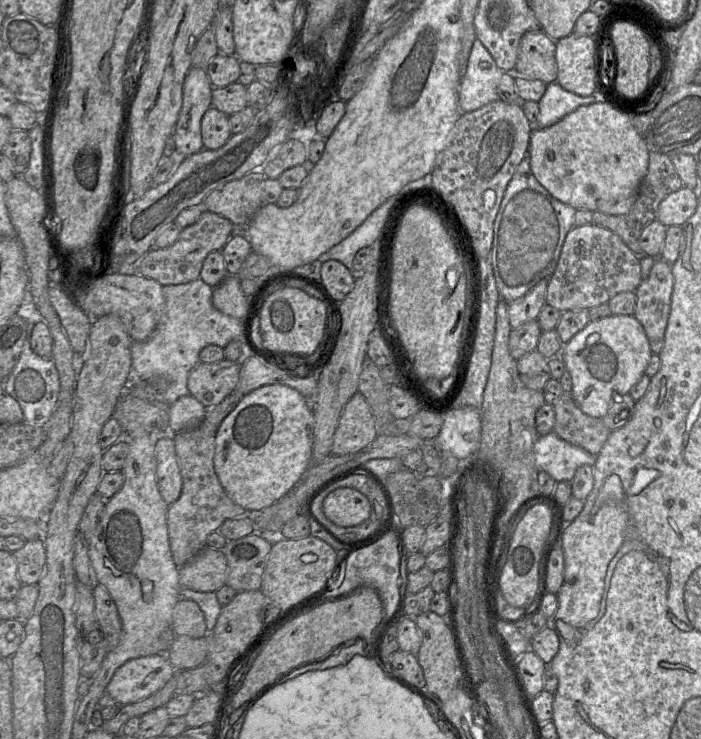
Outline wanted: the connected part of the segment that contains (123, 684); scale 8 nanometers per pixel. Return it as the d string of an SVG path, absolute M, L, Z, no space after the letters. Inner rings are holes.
M155 654L131 659L114 673L106 692L119 705L135 703L146 699L162 689L176 671L181 670L176 670L165 654Z

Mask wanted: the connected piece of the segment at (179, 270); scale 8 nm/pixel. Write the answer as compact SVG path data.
M204 211L198 221L183 228L177 240L169 247L152 247L136 265L136 272L159 282L161 285L176 285L200 278L206 257L213 251L222 251L232 236L233 223L222 215Z

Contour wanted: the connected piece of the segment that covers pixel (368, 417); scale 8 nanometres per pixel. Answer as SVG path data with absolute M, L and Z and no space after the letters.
M361 392L347 402L334 434L331 454L357 452L377 437L377 426L372 410Z

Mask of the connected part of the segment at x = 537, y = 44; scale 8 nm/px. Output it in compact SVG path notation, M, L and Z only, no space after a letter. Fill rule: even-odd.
M542 29L525 33L520 41L514 78L541 80L546 84L557 81L556 41Z

